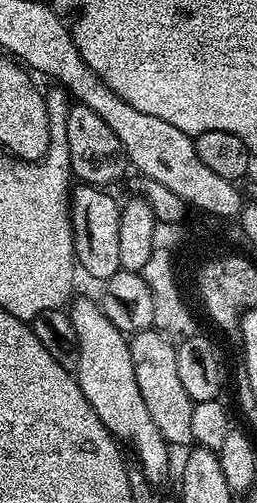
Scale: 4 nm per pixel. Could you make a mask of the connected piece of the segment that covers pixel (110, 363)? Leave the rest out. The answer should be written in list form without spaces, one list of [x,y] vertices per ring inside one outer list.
[[[75,298],[68,314],[72,329],[76,329],[76,341],[80,341],[76,378],[84,397],[88,397],[88,405],[96,409],[100,421],[104,421],[115,439],[125,446],[127,443],[134,450],[133,458],[144,469],[148,481],[161,485],[170,467],[172,448],[160,429],[156,429],[156,421],[152,421],[148,405],[144,405],[144,397],[140,397],[140,385],[136,385],[136,369],[132,369],[129,338],[123,331],[116,329],[112,321],[108,321],[101,302],[93,298]]]

